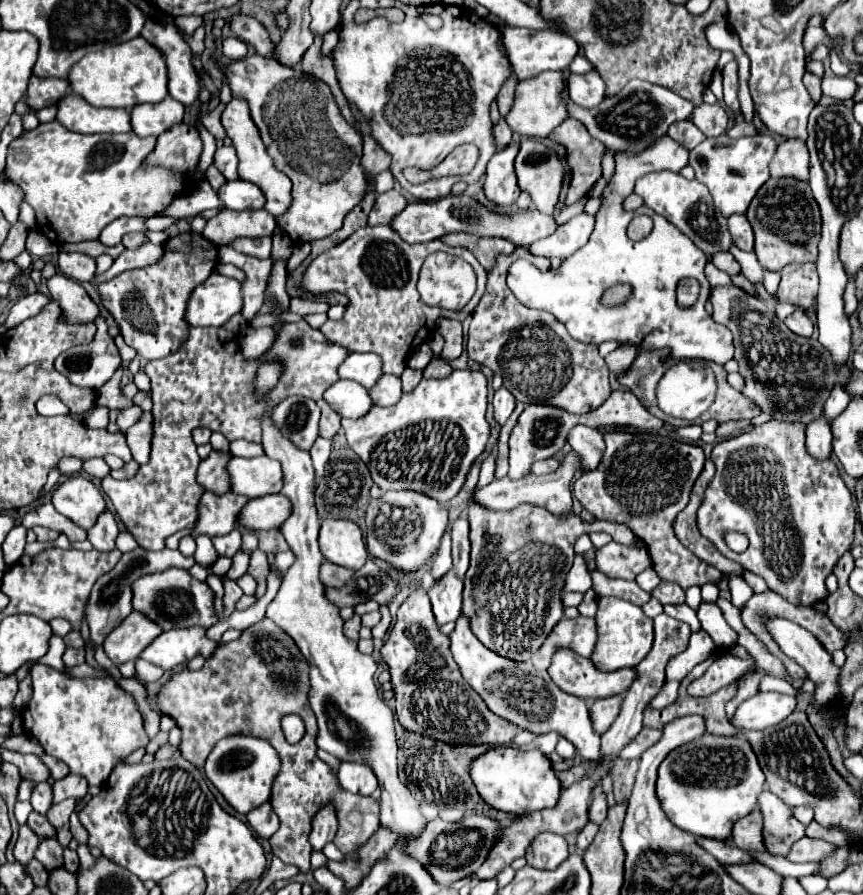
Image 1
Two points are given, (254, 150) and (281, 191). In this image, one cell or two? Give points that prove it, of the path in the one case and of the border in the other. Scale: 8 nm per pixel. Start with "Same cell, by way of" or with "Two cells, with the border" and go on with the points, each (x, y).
Same cell, by way of (259, 175)

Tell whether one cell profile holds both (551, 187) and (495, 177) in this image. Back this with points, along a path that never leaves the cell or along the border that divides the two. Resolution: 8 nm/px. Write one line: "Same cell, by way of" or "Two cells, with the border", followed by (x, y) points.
Two cells, with the border (518, 142), (520, 144), (520, 147), (519, 152), (517, 153), (517, 156), (514, 160), (514, 170), (517, 176), (517, 183), (521, 191)

